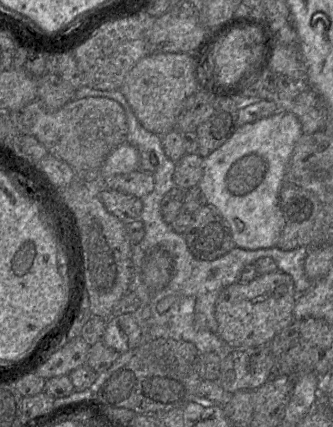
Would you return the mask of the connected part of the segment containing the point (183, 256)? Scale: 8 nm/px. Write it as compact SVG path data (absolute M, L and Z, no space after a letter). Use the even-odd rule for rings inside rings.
M83 86L75 90L73 99L86 97L109 98L122 106L128 125L126 142L139 152L137 170L150 172L154 177L153 190L141 198L142 210L139 219L144 225L144 237L139 243L132 245L132 279L129 283L129 291L134 292L139 299L139 306L132 313L139 327L139 343L147 343L158 338L173 338L194 344L202 355L211 352L219 355L228 353L232 348L217 334L215 308L218 296L229 285L240 282L240 275L245 266L254 264L263 257L272 258L278 270L292 277L298 295L307 292L313 286L313 282L308 279L304 270L308 247L298 247L293 250L283 250L278 247L244 250L234 247L215 260L200 260L194 257L185 237L176 233L170 224L164 221L161 214L162 198L175 186L173 181L175 162L165 155L162 136L146 130L140 124L120 90L98 90ZM196 314L206 316L207 330L195 330Z

